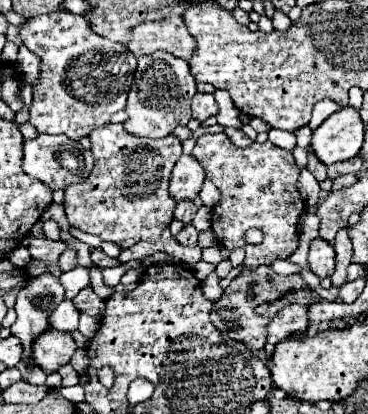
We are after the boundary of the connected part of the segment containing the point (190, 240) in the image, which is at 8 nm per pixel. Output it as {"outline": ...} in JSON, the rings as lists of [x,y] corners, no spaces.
{"outline":[[[183,226],[183,230],[181,230],[175,238],[177,238],[177,242],[179,242],[181,246],[197,246],[199,234],[197,234],[195,226]]]}

